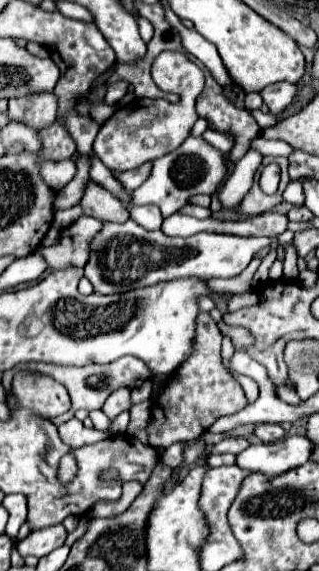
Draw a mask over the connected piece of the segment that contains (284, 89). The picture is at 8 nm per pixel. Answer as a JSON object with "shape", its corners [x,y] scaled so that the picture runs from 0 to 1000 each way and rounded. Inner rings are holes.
{"shape":[[[878,144],[878,147],[853,147],[853,151],[828,154],[815,165],[828,172],[828,182],[846,189],[846,196],[859,203],[878,203],[922,179],[928,158],[934,158],[928,147]]]}

